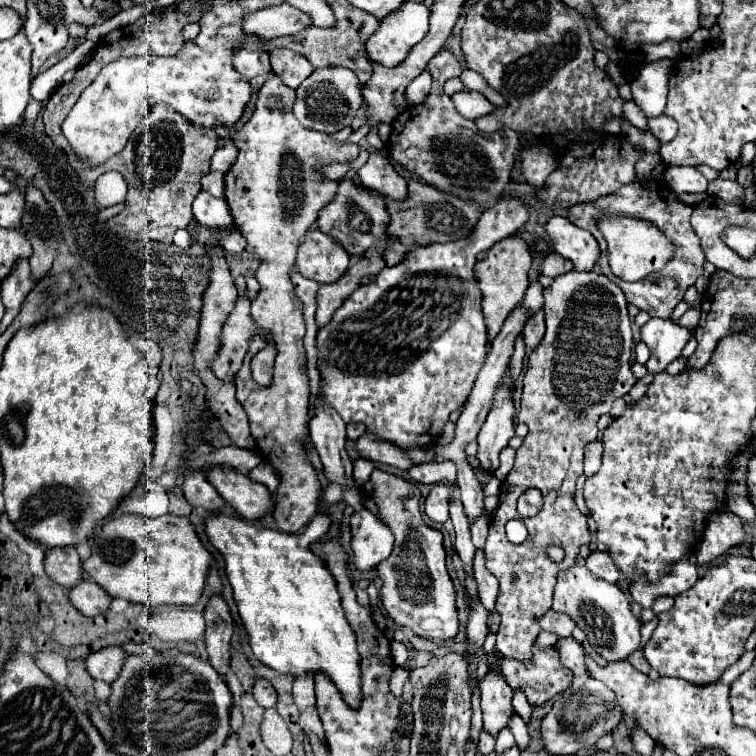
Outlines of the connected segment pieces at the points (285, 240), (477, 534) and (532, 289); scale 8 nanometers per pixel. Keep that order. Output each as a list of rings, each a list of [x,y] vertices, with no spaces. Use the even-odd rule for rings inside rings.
[[[272,74],[272,78],[260,88],[258,92],[258,102],[256,110],[250,118],[250,122],[232,136],[234,144],[240,148],[236,164],[224,174],[226,180],[226,202],[230,206],[234,226],[236,230],[248,240],[246,250],[252,250],[260,256],[260,268],[256,272],[256,280],[262,284],[262,290],[258,296],[252,300],[252,318],[254,322],[266,332],[266,334],[256,334],[250,340],[248,354],[244,358],[244,366],[236,376],[236,400],[242,404],[244,412],[248,414],[252,438],[256,440],[256,452],[262,460],[272,464],[280,472],[280,486],[276,492],[276,508],[274,508],[274,520],[280,530],[298,534],[306,528],[306,524],[318,514],[318,502],[320,502],[320,482],[316,476],[316,470],[310,466],[306,448],[302,444],[304,438],[308,438],[308,396],[310,396],[310,386],[308,386],[308,376],[306,376],[306,366],[304,366],[304,318],[302,318],[302,302],[294,294],[294,286],[290,282],[290,266],[294,264],[296,258],[296,248],[300,244],[300,238],[308,232],[308,228],[316,222],[318,212],[336,196],[336,182],[322,180],[316,172],[316,164],[334,164],[334,162],[350,162],[358,156],[360,148],[358,144],[348,144],[348,142],[330,142],[330,136],[312,132],[304,128],[292,114],[292,104],[294,104],[294,90],[284,86],[278,76]],[[270,340],[276,344],[276,358],[274,358],[274,374],[270,386],[258,386],[250,374],[250,360],[254,358],[256,350],[262,350]]]
[[[480,516],[472,526],[470,526],[470,532],[472,532],[472,542],[478,550],[484,548],[484,540],[488,536],[488,518],[486,516]]]
[[[534,278],[528,286],[526,296],[524,296],[524,306],[530,308],[530,314],[534,314],[536,310],[542,308],[542,290],[544,290],[544,286],[540,284],[538,278]]]

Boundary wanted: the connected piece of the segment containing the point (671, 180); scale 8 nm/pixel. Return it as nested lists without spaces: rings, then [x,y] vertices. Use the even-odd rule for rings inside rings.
[[[666,168],[666,184],[668,188],[672,188],[678,196],[680,194],[692,194],[692,192],[706,192],[708,180],[696,170],[696,168]]]

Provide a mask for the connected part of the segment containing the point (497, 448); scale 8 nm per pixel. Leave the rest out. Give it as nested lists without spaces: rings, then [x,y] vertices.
[[[508,374],[502,378],[500,388],[494,394],[492,410],[478,434],[478,452],[476,460],[480,470],[496,472],[500,466],[500,452],[508,446],[508,440],[514,436],[514,404],[508,390]]]

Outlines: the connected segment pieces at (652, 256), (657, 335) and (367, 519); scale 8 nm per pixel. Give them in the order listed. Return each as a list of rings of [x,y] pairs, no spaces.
[[[616,216],[616,218],[602,218],[598,222],[598,228],[608,242],[608,256],[610,256],[612,272],[626,282],[638,282],[650,274],[662,270],[672,256],[674,248],[670,246],[668,238],[650,222]]]
[[[652,318],[642,326],[642,342],[650,348],[650,360],[646,368],[650,374],[664,372],[664,368],[676,360],[682,348],[692,338],[692,330],[682,328],[670,320]]]
[[[366,508],[352,514],[352,554],[354,554],[354,566],[360,572],[374,570],[382,560],[386,560],[392,554],[394,536],[388,530],[382,520],[376,520],[372,512]]]

